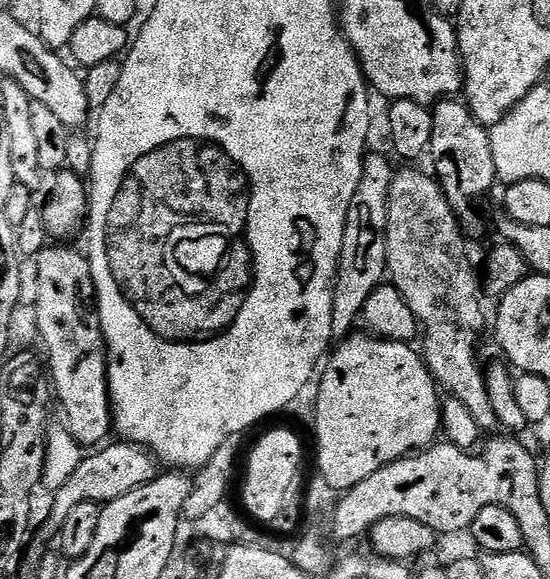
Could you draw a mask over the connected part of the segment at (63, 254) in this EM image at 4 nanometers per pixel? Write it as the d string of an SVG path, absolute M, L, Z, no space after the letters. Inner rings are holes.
M51 243L35 256L38 272L38 294L33 308L35 325L39 328L39 337L43 340L43 349L47 352L46 368L53 386L53 397L63 408L65 428L84 447L99 447L113 433L111 416L111 396L107 382L107 344L103 338L103 328L99 322L99 310L95 304L95 284L86 256L67 243Z

